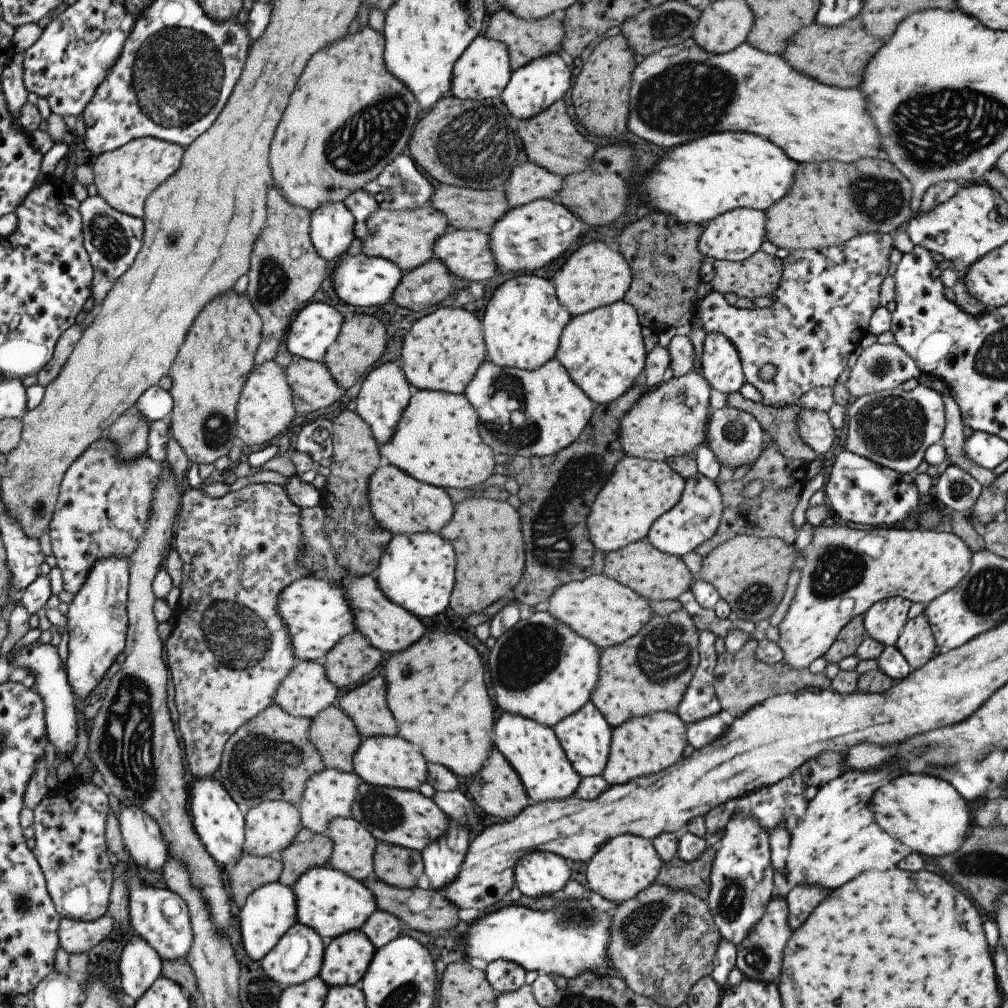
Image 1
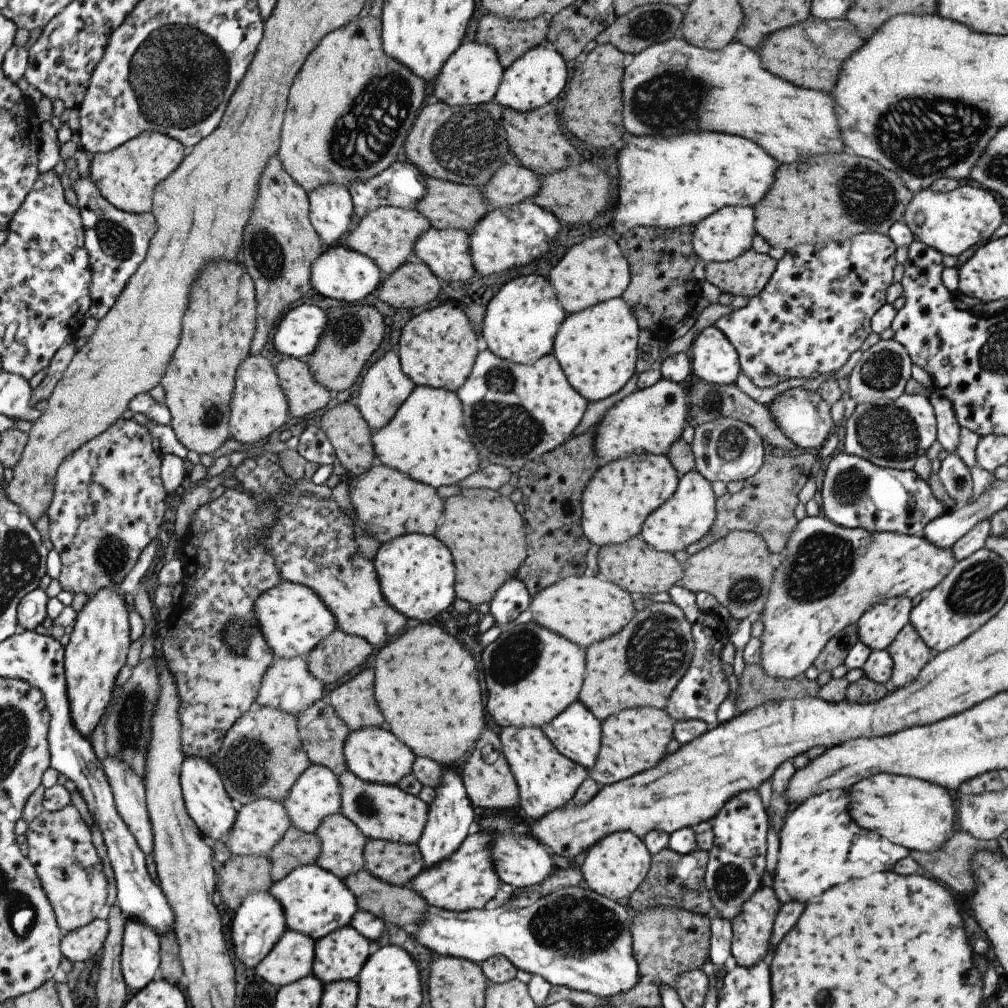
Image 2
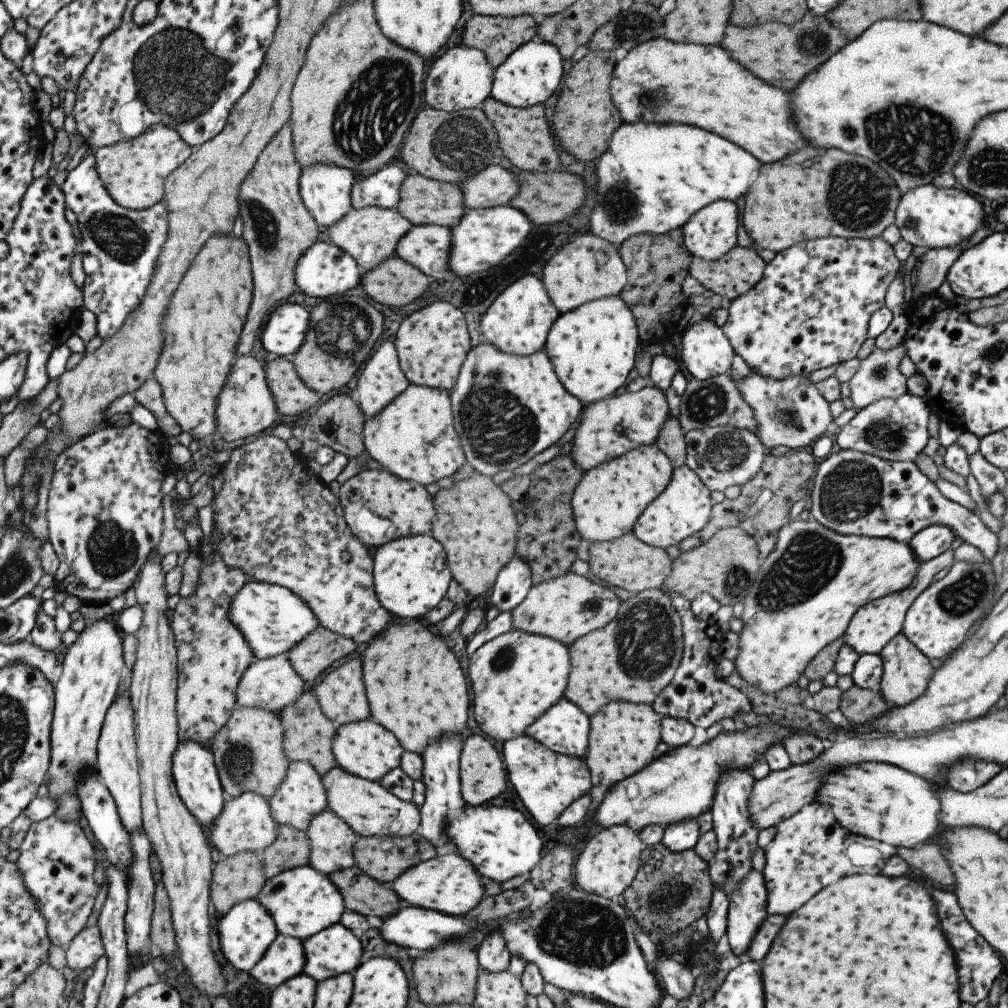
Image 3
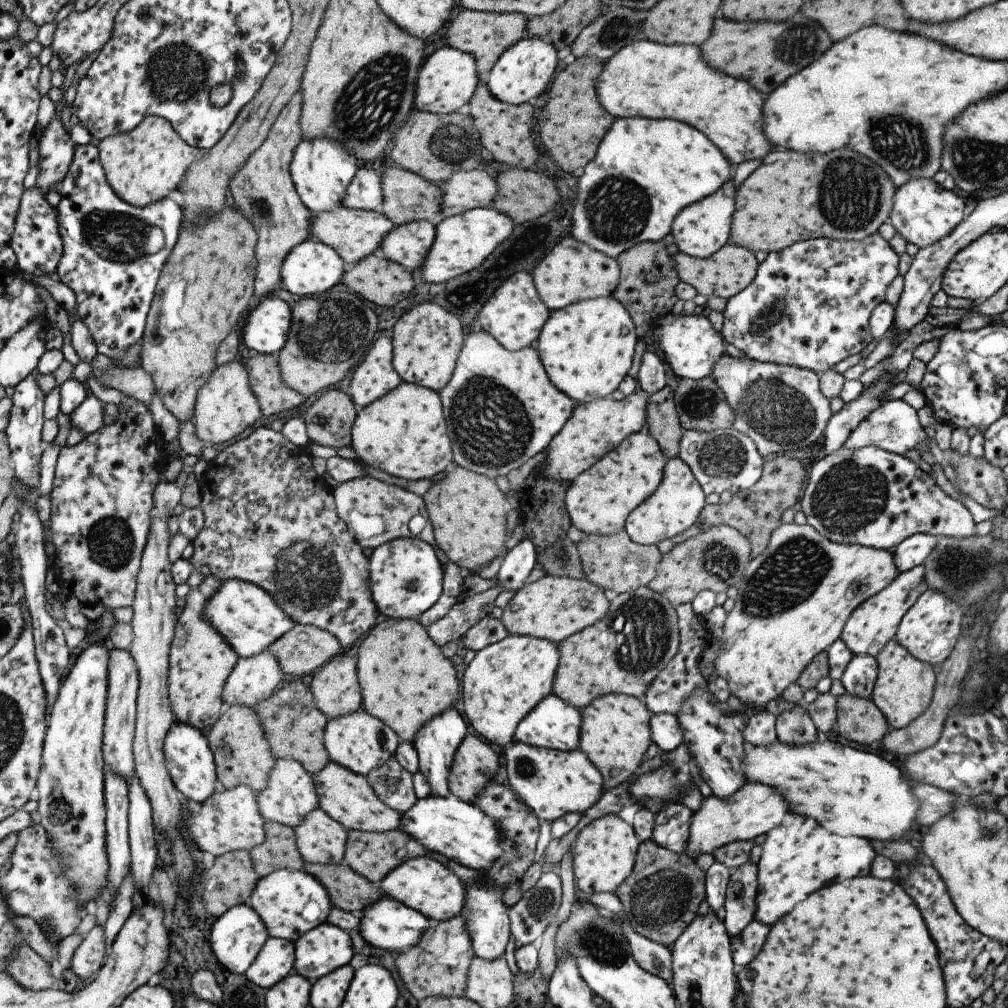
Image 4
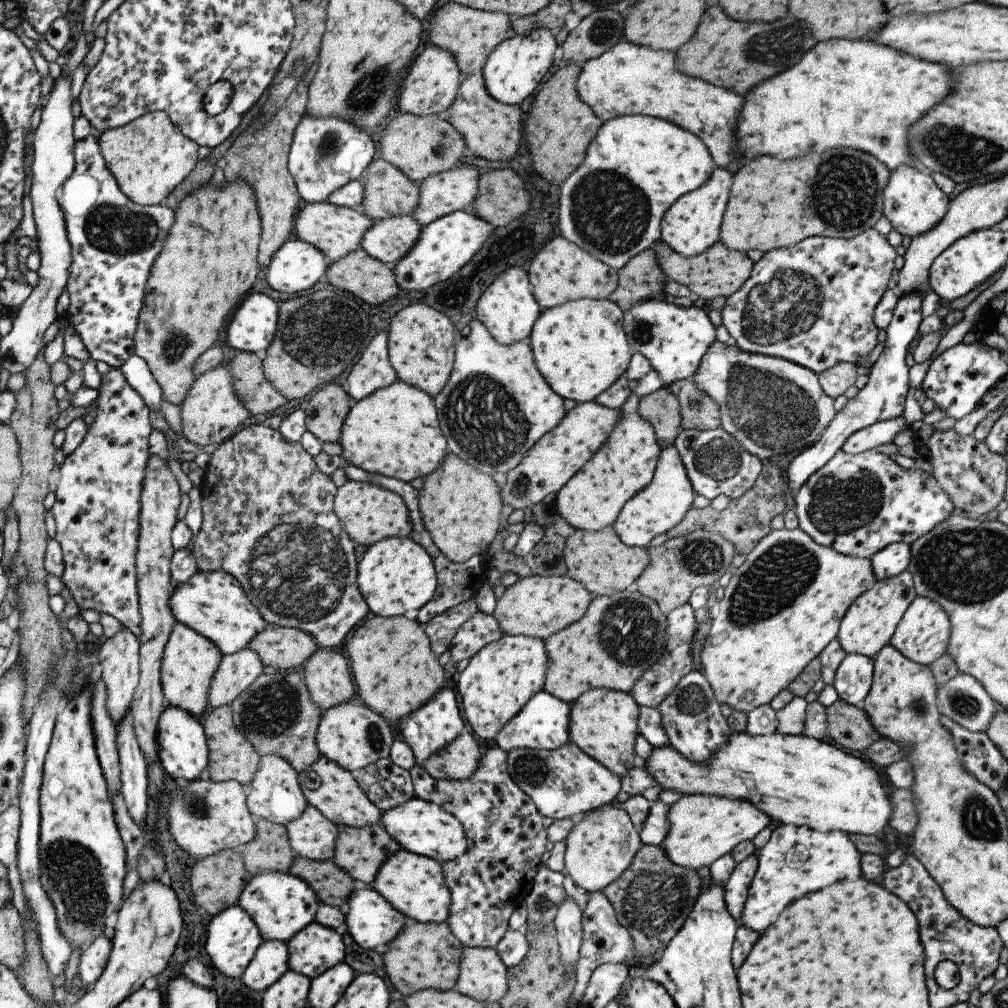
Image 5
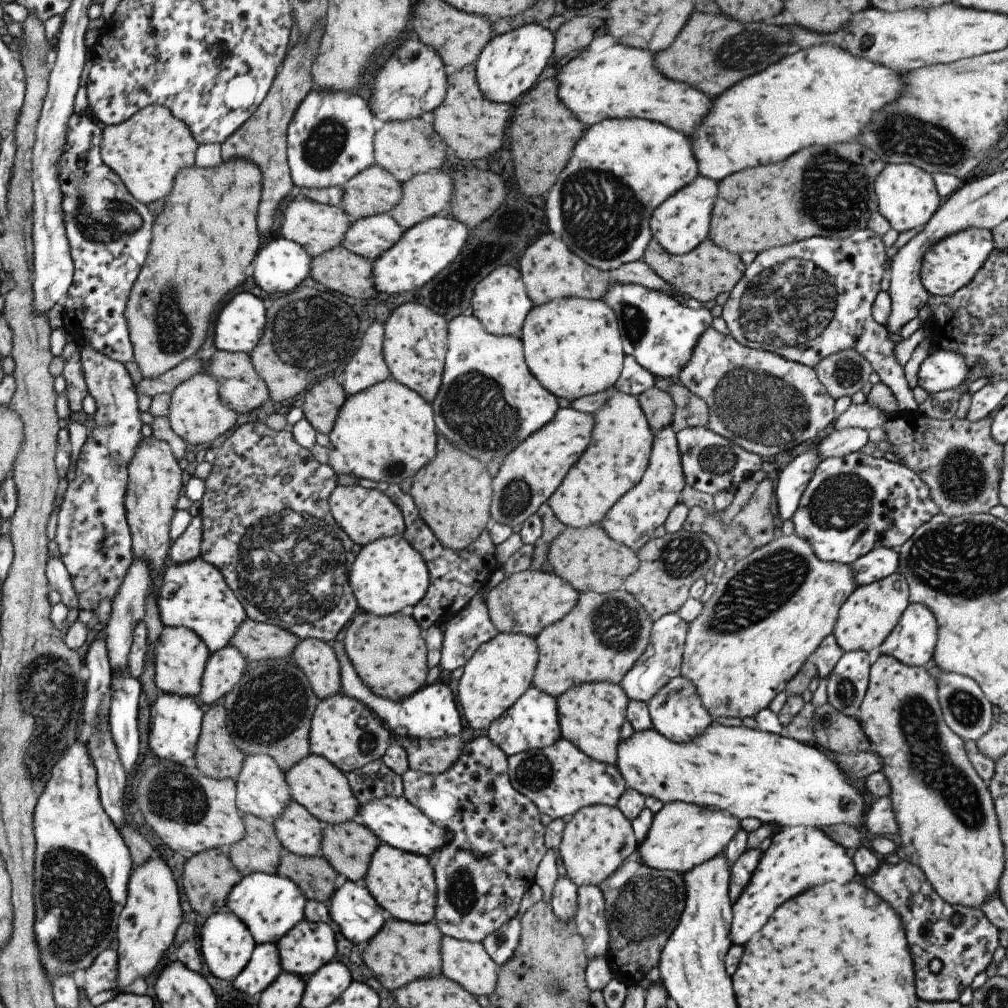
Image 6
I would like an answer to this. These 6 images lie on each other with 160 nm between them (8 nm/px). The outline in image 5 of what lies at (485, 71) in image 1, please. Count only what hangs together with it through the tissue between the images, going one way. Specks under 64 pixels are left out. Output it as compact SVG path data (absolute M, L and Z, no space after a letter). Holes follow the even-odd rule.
M435 45L425 46L415 56L415 60L411 62L405 78L401 80L399 96L397 96L397 110L400 113L417 116L443 115L455 98L455 94L457 94L457 87L461 78L455 59L446 50Z

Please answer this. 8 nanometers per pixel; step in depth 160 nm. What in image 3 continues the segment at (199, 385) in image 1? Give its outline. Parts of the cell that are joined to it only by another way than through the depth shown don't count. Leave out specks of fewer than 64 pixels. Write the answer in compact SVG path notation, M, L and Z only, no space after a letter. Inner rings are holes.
M215 234L209 236L185 270L179 294L175 288L160 320L162 345L152 376L160 386L167 414L198 441L203 454L215 436L216 396L236 356L235 340L250 302L251 272L245 242Z

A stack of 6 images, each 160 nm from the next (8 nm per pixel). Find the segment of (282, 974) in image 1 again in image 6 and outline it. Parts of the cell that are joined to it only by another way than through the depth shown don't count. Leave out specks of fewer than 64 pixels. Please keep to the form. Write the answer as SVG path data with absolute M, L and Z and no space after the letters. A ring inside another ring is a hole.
M273 943L256 944L248 963L231 982L236 991L258 995L281 972L277 947Z

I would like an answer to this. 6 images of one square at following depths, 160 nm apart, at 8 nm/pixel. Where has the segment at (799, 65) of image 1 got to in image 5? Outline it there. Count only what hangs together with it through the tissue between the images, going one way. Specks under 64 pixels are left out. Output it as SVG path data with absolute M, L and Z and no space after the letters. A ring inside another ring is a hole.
M717 4L705 8L687 44L677 48L675 66L684 75L742 97L757 82L795 64L815 42L809 27L800 20L793 20L789 14L768 23L734 21Z

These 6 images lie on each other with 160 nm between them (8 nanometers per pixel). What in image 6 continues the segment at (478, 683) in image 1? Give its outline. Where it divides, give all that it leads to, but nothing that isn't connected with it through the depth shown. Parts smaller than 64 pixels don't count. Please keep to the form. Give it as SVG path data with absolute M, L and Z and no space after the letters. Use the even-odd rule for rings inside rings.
M357 610L343 628L339 638L345 646L345 654L353 664L357 676L377 696L399 700L399 694L406 697L415 692L419 686L423 686L427 674L425 644L421 640L419 627L411 615L399 611L392 615L375 616Z

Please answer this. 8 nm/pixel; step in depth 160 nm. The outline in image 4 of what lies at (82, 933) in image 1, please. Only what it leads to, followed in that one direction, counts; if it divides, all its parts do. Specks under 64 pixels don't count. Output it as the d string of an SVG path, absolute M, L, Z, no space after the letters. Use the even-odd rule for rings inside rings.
M94 926L74 950L70 968L75 976L89 978L103 964L105 955L104 928Z

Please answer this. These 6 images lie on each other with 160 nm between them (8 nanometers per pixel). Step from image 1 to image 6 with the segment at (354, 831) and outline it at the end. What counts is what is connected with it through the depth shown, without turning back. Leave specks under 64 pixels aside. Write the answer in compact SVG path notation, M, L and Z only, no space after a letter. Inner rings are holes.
M290 800L271 823L285 851L301 856L319 854L322 830L326 823L313 818L297 802Z

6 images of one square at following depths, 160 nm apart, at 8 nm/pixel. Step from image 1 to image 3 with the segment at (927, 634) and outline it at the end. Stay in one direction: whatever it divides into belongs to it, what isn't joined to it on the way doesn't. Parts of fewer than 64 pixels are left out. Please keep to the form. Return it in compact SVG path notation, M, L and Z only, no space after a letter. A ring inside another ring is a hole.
M899 632L879 651L879 658L882 662L882 675L879 681L879 694L884 698L885 702L893 707L902 707L912 700L915 700L926 689L930 676L934 669L929 663L929 659L923 656Z

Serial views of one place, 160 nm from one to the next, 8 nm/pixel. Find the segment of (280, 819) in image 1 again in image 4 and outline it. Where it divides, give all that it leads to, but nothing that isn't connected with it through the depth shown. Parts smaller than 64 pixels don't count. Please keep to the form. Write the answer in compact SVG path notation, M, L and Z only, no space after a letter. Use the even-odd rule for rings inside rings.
M235 785L231 788L213 791L202 803L197 812L188 812L185 828L195 847L209 852L214 857L233 849L249 850L264 839L264 819L256 805L255 792L247 785Z

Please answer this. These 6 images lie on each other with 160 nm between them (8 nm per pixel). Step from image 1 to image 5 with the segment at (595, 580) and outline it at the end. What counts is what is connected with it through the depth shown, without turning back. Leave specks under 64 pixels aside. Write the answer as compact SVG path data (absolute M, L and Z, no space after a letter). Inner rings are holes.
M528 576L518 579L504 588L503 594L496 600L492 612L503 635L525 635L545 640L554 632L579 620L589 600L590 592L569 576Z

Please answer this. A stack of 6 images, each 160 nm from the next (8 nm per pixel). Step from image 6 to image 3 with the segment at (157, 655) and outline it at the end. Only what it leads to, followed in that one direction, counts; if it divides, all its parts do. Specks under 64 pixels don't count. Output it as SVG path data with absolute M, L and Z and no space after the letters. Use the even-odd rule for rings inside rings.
M212 533L209 544L214 554L212 564L201 564L195 590L189 596L181 597L169 614L176 650L177 736L181 741L194 740L203 746L209 744L237 706L234 695L236 682L255 660L241 633L228 619L232 596L249 578L238 569L227 568L222 563L216 550L216 537Z

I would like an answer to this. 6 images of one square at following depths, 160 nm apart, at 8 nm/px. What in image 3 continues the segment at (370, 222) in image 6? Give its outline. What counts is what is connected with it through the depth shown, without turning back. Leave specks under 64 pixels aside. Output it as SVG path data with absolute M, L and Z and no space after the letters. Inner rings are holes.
M413 225L397 241L394 254L433 280L450 274L447 266L449 245L450 232L445 227Z

